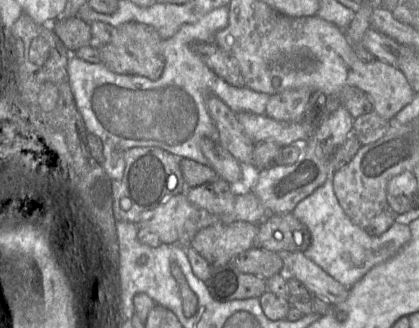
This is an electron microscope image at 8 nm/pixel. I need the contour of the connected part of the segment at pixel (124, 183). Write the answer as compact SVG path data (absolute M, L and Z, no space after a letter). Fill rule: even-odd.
M133 147L125 151L125 169L121 179L112 181L115 220L139 224L145 214L170 197L184 193L184 178L180 170L181 157L158 147Z

